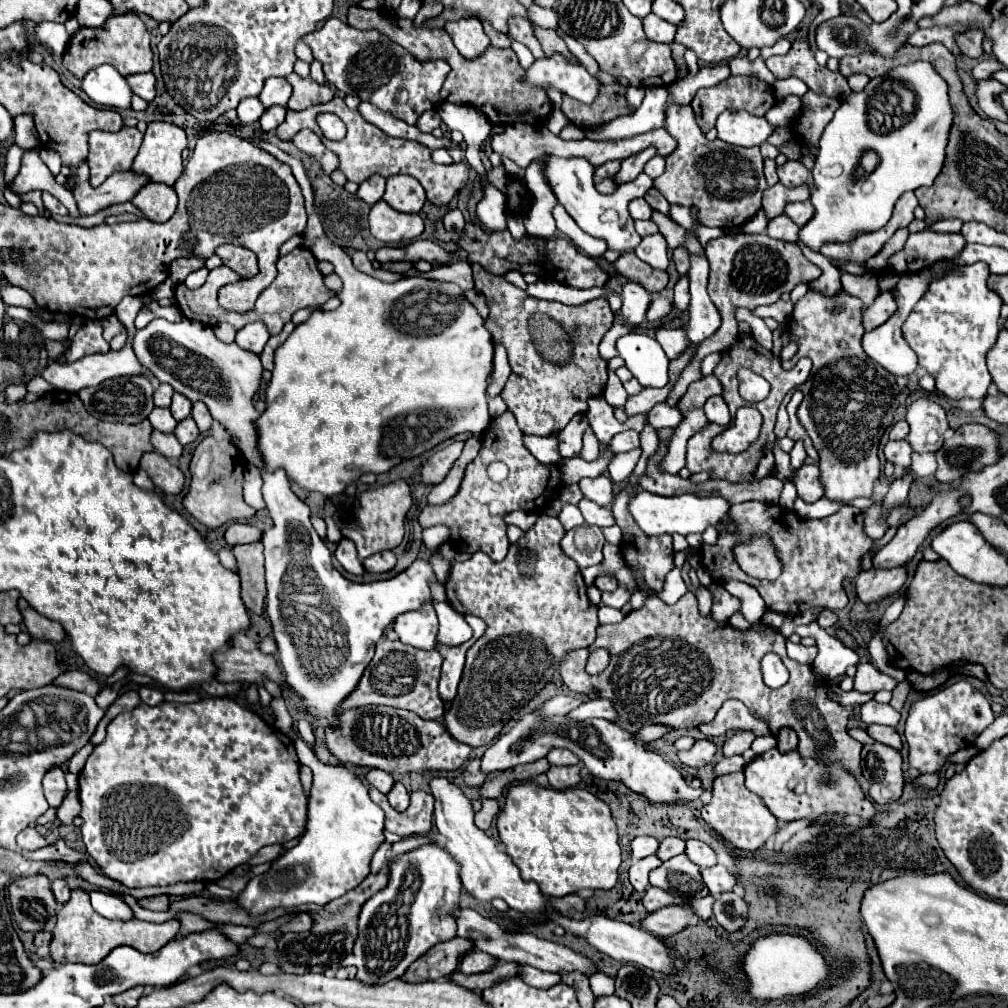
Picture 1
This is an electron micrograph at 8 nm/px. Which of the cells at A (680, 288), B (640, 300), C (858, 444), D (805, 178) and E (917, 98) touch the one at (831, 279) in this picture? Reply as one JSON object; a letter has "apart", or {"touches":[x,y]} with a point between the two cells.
{"A":"apart","B":"apart","C":{"touches":[824,293]},"D":"apart","E":{"touches":[809,247]}}

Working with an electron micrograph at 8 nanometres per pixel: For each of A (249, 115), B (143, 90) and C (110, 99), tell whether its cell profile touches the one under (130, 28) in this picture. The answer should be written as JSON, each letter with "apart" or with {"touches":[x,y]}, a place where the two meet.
{"A":"apart","B":{"touches":[137,73]},"C":{"touches":[104,64]}}

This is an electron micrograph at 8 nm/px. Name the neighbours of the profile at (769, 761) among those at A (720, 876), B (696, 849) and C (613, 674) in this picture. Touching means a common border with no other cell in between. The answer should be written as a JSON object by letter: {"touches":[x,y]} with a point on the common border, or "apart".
{"A":"apart","B":"apart","C":{"touches":[827,763]}}

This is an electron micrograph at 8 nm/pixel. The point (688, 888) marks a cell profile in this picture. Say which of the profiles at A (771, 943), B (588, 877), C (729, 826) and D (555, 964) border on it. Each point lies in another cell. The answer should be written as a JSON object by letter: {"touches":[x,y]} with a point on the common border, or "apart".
{"A":"apart","B":"apart","C":"apart","D":"apart"}

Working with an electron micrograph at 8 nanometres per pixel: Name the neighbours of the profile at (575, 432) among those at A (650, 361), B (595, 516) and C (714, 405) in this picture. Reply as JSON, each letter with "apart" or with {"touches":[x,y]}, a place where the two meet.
{"A":"apart","B":"apart","C":"apart"}

